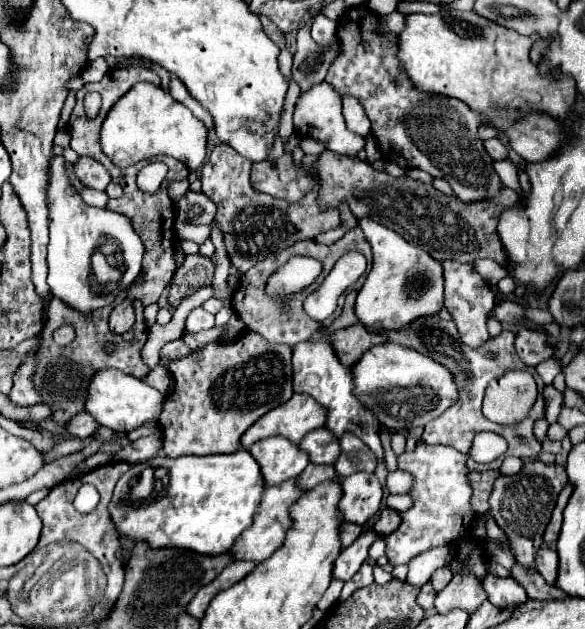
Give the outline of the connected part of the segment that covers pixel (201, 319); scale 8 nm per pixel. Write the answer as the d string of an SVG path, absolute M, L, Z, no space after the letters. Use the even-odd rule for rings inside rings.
M202 307L190 311L186 319L186 331L196 333L196 331L202 331L202 329L212 329L212 327L214 327L214 315L212 313L208 313Z

